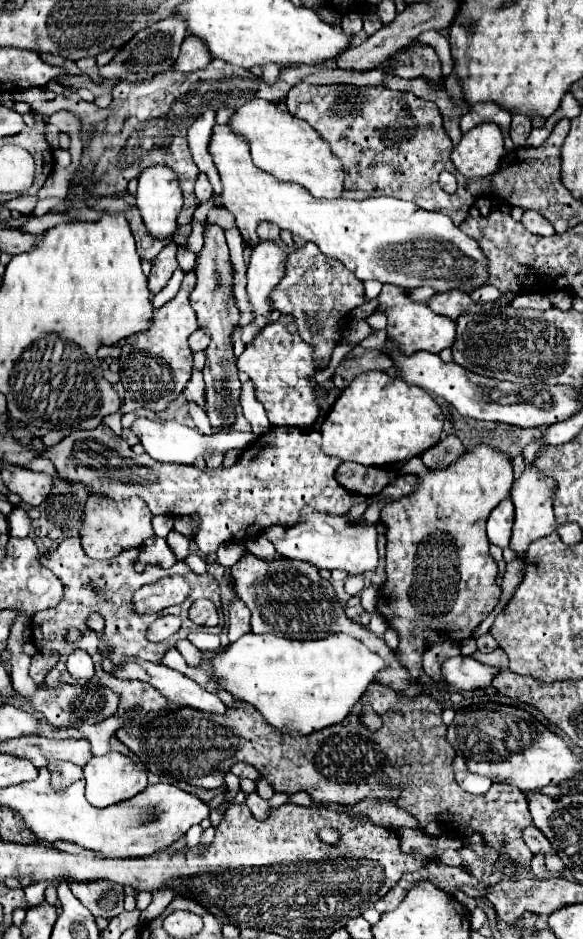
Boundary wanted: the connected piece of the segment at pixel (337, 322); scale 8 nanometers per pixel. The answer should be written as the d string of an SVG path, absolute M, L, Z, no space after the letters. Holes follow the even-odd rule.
M306 243L304 247L290 253L290 261L286 267L286 275L280 285L270 293L272 309L280 313L290 313L298 325L298 333L302 341L314 345L314 362L318 370L323 370L330 365L330 357L334 347L342 341L340 329L348 321L348 313L364 303L364 285L350 273L338 259L328 259L320 253L314 243ZM308 317L322 317L322 331L312 333L306 329Z

